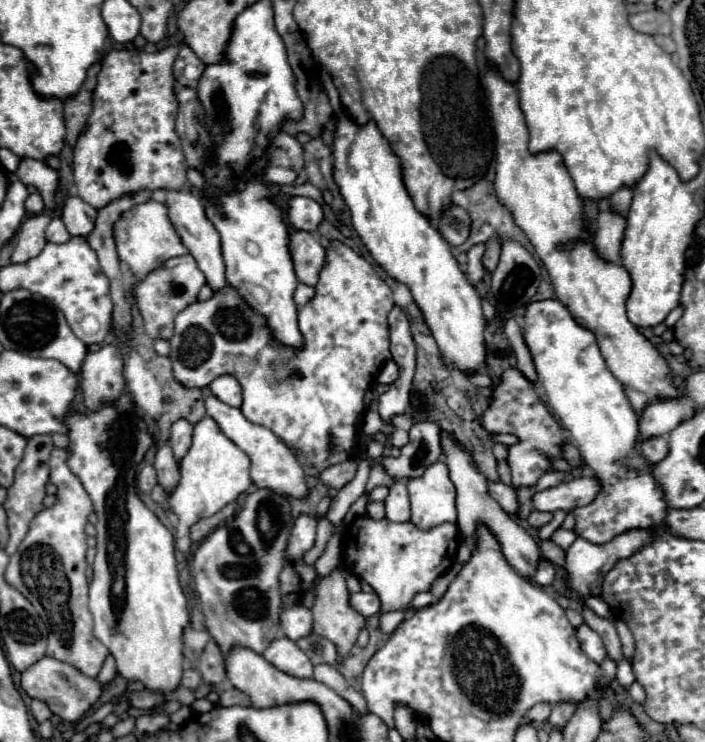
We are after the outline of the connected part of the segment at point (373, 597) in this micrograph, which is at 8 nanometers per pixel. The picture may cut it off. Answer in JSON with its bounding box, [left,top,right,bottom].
[350,591,380,617]

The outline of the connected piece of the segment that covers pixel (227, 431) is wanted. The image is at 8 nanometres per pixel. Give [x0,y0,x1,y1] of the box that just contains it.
[200,387,308,499]

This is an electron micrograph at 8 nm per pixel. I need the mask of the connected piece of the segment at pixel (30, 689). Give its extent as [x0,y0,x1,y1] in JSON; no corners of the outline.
[20,657,104,721]

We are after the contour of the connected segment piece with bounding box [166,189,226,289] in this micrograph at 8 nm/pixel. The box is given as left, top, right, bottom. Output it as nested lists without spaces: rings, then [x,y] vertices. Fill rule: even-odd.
[[[178,189],[178,191],[166,191],[166,207],[168,207],[168,217],[170,223],[174,225],[176,233],[180,235],[182,243],[190,251],[190,255],[196,259],[200,271],[206,275],[206,281],[212,289],[220,289],[226,285],[224,279],[224,261],[220,253],[220,239],[218,231],[214,231],[214,225],[210,219],[206,219],[206,209],[202,207],[202,199],[192,193],[190,189]]]

